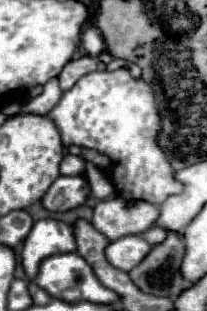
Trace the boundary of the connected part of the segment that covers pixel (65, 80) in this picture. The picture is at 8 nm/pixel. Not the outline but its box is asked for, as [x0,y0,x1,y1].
[58,56,96,92]

